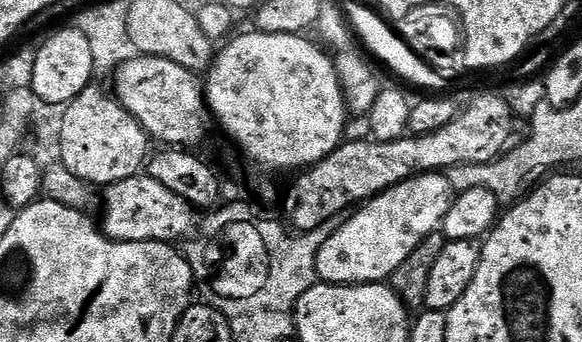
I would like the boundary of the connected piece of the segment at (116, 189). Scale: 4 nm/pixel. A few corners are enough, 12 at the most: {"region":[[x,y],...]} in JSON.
{"region":[[148,176],[108,187],[105,237],[176,243],[194,207]]}

